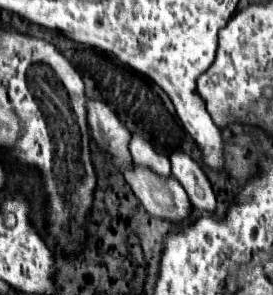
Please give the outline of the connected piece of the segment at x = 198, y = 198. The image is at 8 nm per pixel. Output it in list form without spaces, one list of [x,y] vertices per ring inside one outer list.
[[[170,155],[172,161],[172,177],[184,187],[192,207],[214,213],[216,211],[216,195],[206,179],[202,167],[190,155]]]

